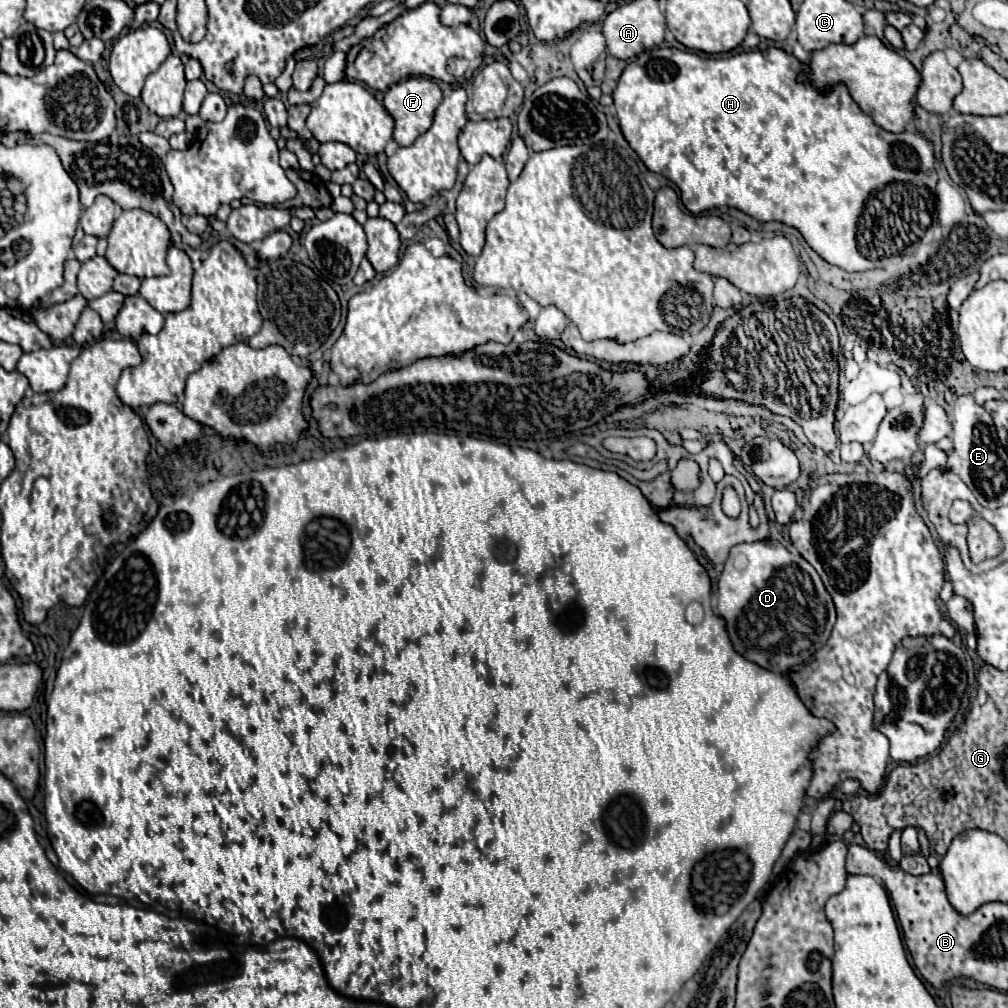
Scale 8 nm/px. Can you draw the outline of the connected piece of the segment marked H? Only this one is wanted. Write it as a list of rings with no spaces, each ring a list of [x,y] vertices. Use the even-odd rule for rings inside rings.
[[[654,48],[646,50],[636,62],[628,64],[628,68],[622,72],[618,86],[614,90],[614,106],[618,112],[620,128],[632,150],[640,156],[640,160],[646,164],[648,170],[666,176],[680,188],[682,204],[692,214],[702,214],[710,208],[718,206],[730,206],[736,210],[742,210],[744,214],[756,218],[758,222],[782,222],[786,226],[794,226],[804,240],[830,264],[846,270],[846,272],[866,272],[872,268],[886,268],[890,264],[898,264],[902,256],[914,254],[916,242],[920,242],[926,234],[926,230],[932,224],[932,214],[936,212],[936,184],[938,184],[938,172],[936,172],[936,156],[934,156],[934,144],[918,130],[904,130],[904,132],[888,132],[872,122],[868,114],[860,110],[860,106],[850,98],[848,90],[844,86],[832,88],[826,96],[822,96],[818,90],[814,90],[806,78],[806,64],[794,60],[790,54],[778,48],[768,50],[754,50],[754,52],[742,52],[734,54],[730,58],[708,58],[694,52],[684,52],[678,48]],[[920,208],[926,208],[926,216],[930,222],[922,220]]]

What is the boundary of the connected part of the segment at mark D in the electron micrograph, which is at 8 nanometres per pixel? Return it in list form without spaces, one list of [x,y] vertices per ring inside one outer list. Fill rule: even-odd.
[[[776,540],[742,542],[730,550],[718,578],[718,614],[726,622],[726,632],[734,650],[770,672],[788,672],[792,666],[810,660],[816,650],[824,646],[836,622],[834,602],[818,572],[800,554],[790,554]]]

